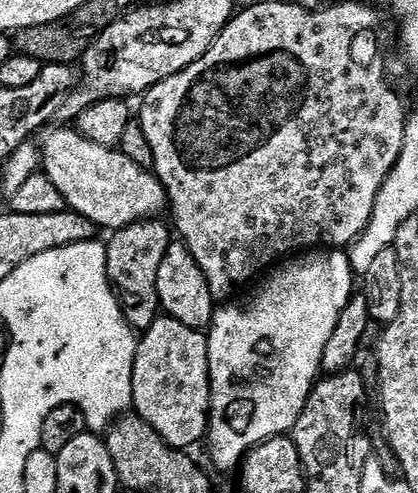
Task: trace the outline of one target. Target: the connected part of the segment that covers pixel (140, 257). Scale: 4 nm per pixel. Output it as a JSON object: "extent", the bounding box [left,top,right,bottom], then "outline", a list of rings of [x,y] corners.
{"extent":[105,220,172,332],"outline":[[[158,220],[134,222],[117,231],[111,242],[105,243],[110,284],[118,297],[123,318],[138,332],[145,332],[160,314],[156,272],[160,272],[160,260],[164,260],[164,252],[168,252],[172,241],[172,235],[160,223]]]}

